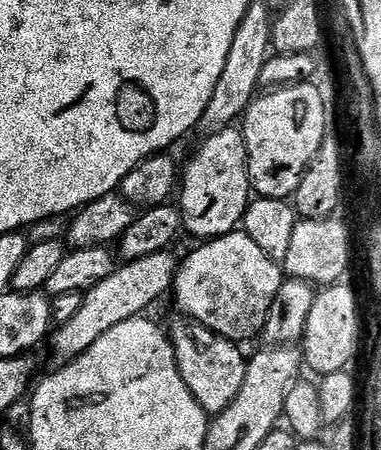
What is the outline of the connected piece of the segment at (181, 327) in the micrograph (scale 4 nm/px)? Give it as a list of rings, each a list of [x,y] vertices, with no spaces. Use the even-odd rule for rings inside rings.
[[[178,316],[178,319],[168,326],[168,337],[174,345],[174,359],[180,376],[202,411],[207,416],[217,416],[224,412],[236,400],[240,388],[244,385],[248,358],[245,353],[242,355],[243,347],[185,316]]]

